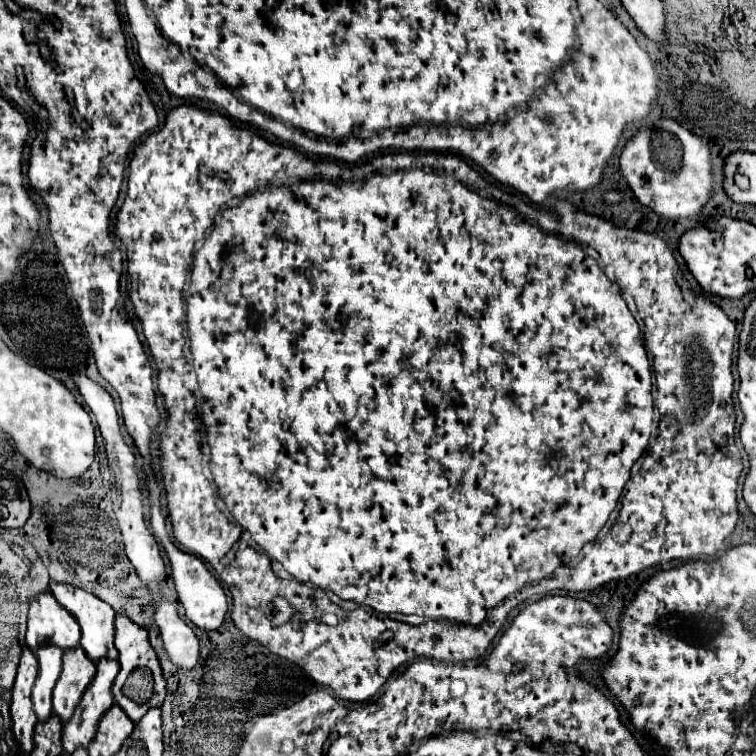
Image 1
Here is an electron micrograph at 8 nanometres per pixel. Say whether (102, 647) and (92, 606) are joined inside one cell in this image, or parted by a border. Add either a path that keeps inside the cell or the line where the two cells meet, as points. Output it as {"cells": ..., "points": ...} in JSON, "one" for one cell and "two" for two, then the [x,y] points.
{"cells":"one","points":[[96,627]]}

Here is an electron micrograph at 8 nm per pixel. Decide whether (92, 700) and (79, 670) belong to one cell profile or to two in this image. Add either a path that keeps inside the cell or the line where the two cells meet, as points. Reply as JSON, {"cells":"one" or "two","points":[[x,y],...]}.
{"cells":"two","points":[[71,718],[74,716],[75,709],[79,706],[79,701],[82,701],[87,685],[91,684],[93,677],[96,675],[96,662]]}

